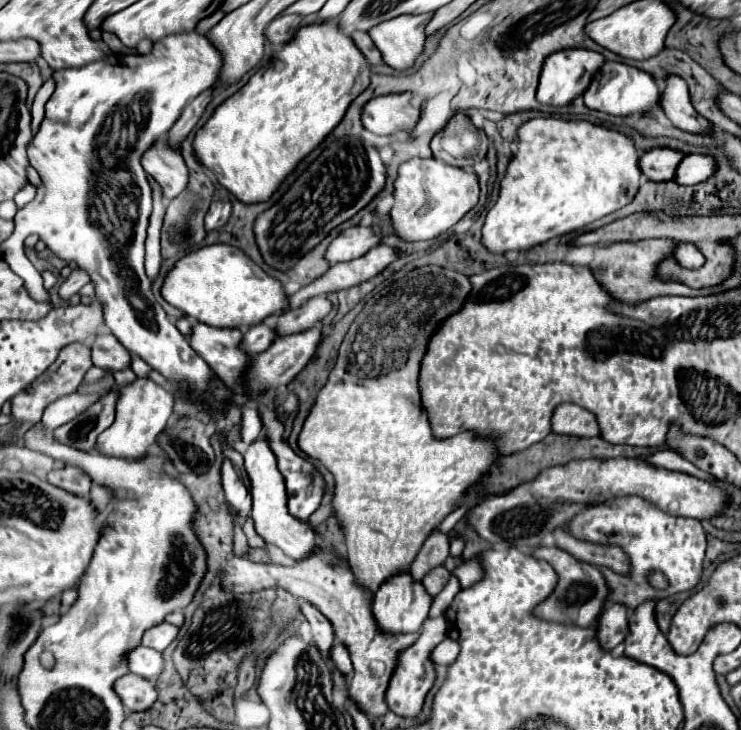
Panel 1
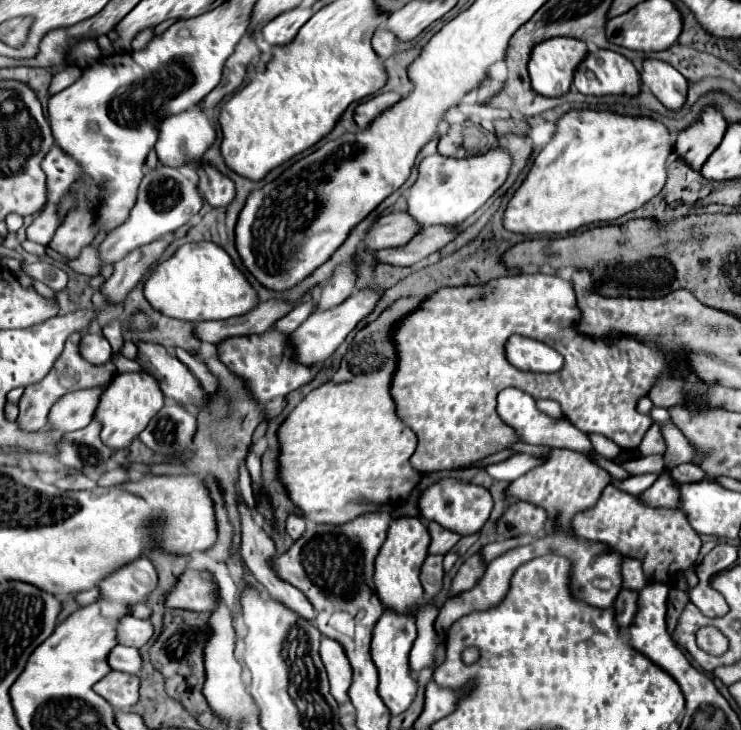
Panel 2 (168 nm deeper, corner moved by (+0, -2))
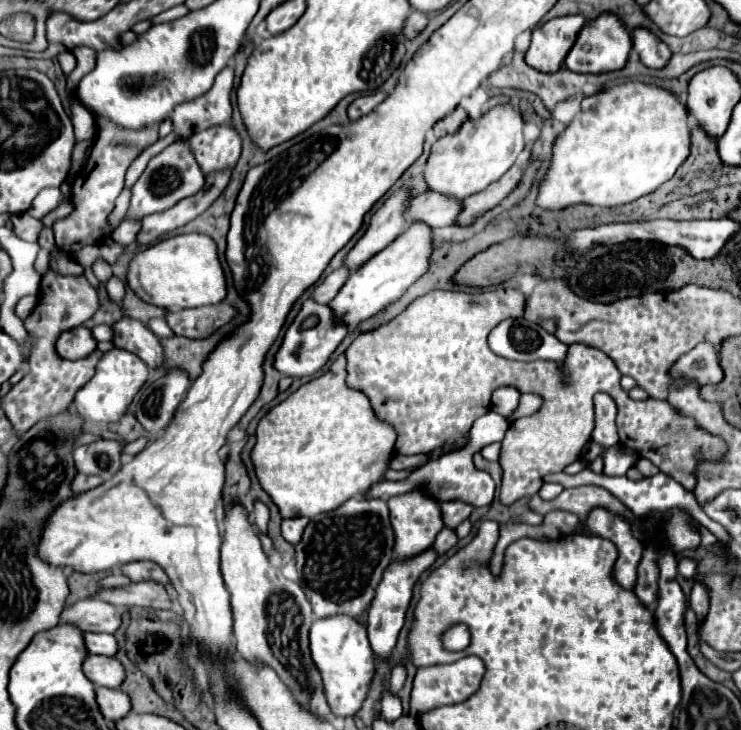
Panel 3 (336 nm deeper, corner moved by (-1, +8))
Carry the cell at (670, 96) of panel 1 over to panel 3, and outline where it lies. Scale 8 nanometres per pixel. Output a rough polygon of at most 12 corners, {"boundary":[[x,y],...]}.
{"boundary":[[636,28],[632,42],[650,68],[666,66],[670,48],[648,28]]}

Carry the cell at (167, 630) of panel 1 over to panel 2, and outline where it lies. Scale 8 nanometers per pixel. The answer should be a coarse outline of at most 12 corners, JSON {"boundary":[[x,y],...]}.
{"boundary":[[125,616],[119,624],[123,646],[143,648],[155,640],[149,620]]}

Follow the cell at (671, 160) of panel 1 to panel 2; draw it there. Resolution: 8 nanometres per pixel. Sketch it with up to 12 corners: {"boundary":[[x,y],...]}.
{"boundary":[[707,108],[683,130],[675,154],[699,170],[725,134],[725,120]]}

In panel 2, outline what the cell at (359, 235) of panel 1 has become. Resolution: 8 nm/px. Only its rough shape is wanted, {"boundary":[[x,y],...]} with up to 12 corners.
{"boundary":[[407,212],[381,216],[357,250],[403,246],[419,224]]}

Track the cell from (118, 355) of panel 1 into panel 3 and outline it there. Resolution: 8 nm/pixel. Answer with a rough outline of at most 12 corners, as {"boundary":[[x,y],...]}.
{"boundary":[[86,326],[62,332],[56,352],[66,360],[84,358],[96,340]]}

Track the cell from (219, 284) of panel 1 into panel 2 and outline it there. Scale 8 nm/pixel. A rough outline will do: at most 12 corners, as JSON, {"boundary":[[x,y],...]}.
{"boundary":[[213,242],[183,244],[143,286],[165,316],[205,322],[259,296]]}

